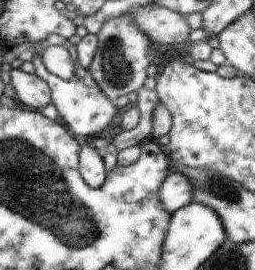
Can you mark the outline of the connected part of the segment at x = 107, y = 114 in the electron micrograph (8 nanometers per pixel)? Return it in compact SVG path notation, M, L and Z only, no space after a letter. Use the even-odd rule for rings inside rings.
M51 35L41 41L39 45L35 45L35 54L32 60L33 66L35 66L35 74L44 79L49 86L52 87L53 104L61 116L61 120L65 120L65 124L69 127L69 130L73 131L79 138L90 136L91 138L95 134L99 134L115 116L117 108L111 104L111 100L107 98L107 95L100 89L92 74L80 65L78 61L78 52L76 46L69 42L69 39L63 38L59 35ZM49 45L61 45L66 47L71 55L75 70L74 75L69 80L63 80L53 73L50 73L45 65L42 63L42 52Z

